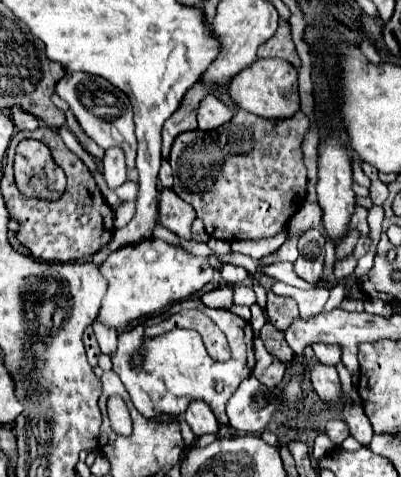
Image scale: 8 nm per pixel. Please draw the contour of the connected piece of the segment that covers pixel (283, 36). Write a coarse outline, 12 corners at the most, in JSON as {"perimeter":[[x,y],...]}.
{"perimeter":[[279,23],[275,37],[259,47],[257,57],[281,57],[295,67],[301,59],[291,41],[291,27]]}

